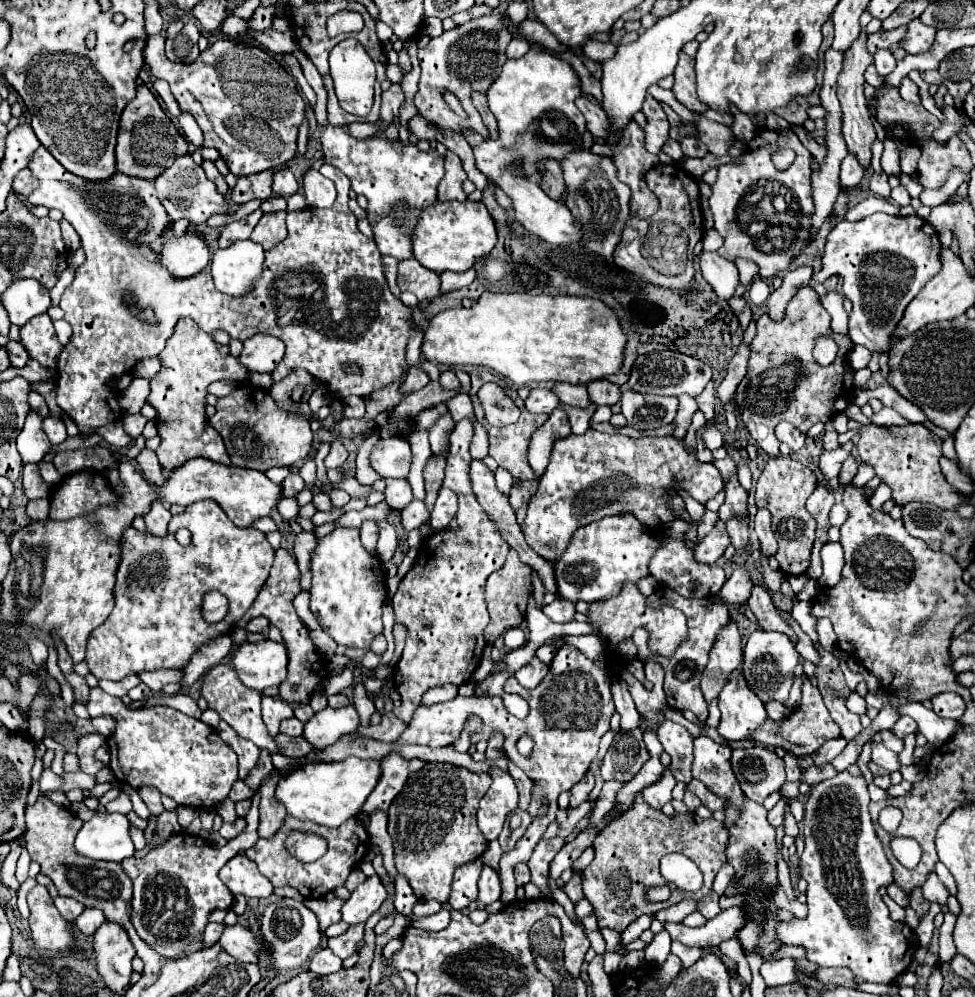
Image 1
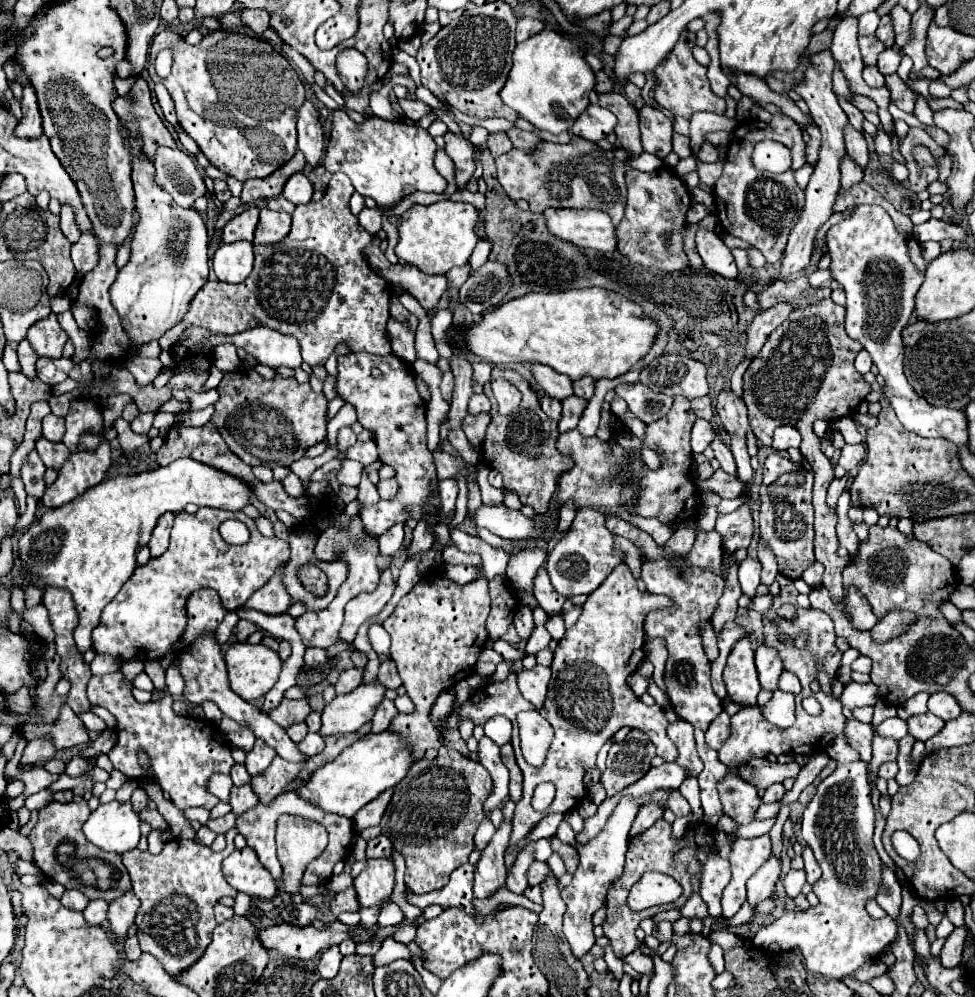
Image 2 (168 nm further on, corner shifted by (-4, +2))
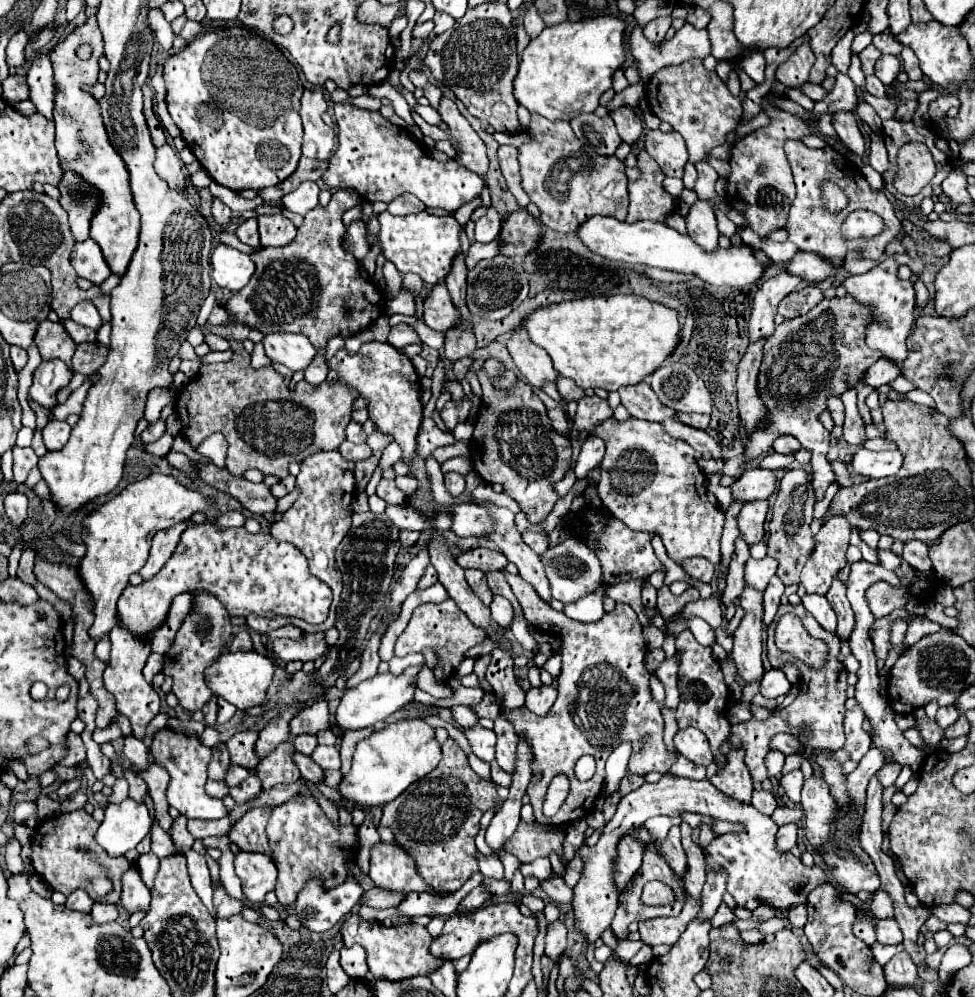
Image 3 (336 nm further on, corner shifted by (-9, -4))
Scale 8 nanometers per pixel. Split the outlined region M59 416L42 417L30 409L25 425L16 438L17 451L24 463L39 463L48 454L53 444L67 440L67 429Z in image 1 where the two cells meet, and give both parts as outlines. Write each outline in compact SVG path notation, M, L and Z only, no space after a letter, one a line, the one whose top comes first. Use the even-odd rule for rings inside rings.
M33 409L26 416L25 425L16 438L17 451L24 463L39 463L53 443L43 431L44 417Z
M46 416L43 422L43 431L50 442L53 444L61 444L67 440L67 429L64 421L59 416Z

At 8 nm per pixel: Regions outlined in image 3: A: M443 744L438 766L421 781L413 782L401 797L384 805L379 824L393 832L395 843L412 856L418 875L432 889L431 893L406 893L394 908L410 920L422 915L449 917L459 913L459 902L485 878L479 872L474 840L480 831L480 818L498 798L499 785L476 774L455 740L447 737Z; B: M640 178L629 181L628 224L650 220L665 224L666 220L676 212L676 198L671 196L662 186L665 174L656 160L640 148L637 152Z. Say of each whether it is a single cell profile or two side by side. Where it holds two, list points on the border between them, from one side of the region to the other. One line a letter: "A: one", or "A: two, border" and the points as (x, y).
A: two, border (478, 871), (451, 893), (436, 894), (432, 892)
B: one

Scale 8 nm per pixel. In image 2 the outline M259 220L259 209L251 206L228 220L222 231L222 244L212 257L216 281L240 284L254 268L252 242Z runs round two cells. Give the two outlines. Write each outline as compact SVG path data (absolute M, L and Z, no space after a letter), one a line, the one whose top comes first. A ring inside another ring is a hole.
M251 206L243 210L241 214L228 220L222 231L222 242L233 243L237 241L253 242L254 232L259 220L259 209Z
M246 241L220 244L212 257L216 281L240 284L246 280L254 268L253 245Z

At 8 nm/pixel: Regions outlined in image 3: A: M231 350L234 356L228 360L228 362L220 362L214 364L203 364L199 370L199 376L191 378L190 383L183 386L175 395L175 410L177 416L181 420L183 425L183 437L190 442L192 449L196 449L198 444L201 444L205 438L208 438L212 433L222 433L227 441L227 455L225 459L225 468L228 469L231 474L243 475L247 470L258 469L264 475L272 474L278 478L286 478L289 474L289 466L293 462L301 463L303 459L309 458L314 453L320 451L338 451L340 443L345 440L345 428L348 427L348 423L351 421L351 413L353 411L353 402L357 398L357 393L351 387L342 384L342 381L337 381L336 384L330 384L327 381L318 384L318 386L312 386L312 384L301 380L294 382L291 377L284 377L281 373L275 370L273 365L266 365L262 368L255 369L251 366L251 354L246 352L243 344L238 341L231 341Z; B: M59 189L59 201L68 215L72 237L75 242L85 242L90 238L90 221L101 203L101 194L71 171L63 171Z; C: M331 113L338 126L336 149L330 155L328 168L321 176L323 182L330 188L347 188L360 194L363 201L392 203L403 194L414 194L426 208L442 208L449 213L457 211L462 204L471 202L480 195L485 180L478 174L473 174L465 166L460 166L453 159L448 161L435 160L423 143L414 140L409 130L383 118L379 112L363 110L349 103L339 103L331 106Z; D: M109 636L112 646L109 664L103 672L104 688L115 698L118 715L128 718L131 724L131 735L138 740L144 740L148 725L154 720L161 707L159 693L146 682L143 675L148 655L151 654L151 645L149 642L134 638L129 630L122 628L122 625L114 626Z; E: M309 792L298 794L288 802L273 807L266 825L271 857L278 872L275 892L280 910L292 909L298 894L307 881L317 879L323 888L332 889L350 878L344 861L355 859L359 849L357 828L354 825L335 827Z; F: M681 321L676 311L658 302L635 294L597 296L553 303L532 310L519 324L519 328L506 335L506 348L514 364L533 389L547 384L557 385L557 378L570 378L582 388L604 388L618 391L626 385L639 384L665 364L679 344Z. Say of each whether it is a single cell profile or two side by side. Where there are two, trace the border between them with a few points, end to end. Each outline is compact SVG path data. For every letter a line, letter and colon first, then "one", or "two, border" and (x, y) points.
A: one
B: one
C: one
D: one
E: one
F: two, border (519, 328), (546, 352), (554, 369), (559, 374)

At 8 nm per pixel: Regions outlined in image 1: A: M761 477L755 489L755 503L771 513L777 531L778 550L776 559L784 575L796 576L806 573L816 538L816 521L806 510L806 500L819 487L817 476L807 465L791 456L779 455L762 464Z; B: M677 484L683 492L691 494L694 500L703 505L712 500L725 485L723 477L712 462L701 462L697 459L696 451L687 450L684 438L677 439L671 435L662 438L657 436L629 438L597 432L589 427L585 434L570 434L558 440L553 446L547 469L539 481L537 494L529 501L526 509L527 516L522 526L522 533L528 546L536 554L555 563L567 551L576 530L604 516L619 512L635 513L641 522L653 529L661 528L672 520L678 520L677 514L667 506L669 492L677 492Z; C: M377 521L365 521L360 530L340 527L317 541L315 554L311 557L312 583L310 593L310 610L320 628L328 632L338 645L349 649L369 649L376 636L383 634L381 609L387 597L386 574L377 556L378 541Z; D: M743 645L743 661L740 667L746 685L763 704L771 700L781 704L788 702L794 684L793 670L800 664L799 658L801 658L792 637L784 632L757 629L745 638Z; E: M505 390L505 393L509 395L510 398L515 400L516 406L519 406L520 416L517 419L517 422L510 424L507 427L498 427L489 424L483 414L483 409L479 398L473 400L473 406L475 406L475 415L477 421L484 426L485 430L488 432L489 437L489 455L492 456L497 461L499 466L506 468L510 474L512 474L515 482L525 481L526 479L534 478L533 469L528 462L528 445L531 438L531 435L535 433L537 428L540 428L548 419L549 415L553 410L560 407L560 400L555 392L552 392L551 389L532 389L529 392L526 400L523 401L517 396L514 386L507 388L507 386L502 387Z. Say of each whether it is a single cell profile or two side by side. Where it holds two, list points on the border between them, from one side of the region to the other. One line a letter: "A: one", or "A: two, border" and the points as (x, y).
A: one
B: one
C: two, border (360, 530), (359, 538), (361, 544), (375, 557)
D: one
E: two, border (524, 401), (523, 405), (528, 411), (533, 413), (544, 412), (548, 415)

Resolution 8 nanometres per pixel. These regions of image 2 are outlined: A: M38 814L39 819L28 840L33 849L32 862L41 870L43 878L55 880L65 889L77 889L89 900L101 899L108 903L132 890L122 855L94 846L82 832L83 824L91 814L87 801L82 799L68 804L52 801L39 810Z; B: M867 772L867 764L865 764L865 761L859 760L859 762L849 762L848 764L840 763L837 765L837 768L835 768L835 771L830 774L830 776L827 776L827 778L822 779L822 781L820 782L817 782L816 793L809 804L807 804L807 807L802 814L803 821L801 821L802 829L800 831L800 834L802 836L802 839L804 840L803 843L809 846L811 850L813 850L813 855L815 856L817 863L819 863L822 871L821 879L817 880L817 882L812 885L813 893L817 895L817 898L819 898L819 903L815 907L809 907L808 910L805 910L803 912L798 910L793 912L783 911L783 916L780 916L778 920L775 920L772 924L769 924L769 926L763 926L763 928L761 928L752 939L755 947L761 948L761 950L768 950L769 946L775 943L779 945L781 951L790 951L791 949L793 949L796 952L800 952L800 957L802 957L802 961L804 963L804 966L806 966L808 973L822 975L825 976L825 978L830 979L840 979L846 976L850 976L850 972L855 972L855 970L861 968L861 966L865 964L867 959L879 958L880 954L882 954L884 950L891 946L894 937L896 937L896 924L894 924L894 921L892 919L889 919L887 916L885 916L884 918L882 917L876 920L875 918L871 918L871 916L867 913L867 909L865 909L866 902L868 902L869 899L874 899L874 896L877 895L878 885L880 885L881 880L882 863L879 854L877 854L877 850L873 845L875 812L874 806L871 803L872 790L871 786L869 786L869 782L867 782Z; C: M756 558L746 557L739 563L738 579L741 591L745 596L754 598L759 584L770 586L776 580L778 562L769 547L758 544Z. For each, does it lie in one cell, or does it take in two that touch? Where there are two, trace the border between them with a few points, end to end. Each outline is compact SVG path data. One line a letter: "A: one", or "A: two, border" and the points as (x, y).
A: one
B: one
C: two, border (756, 556), (761, 565), (760, 583)

